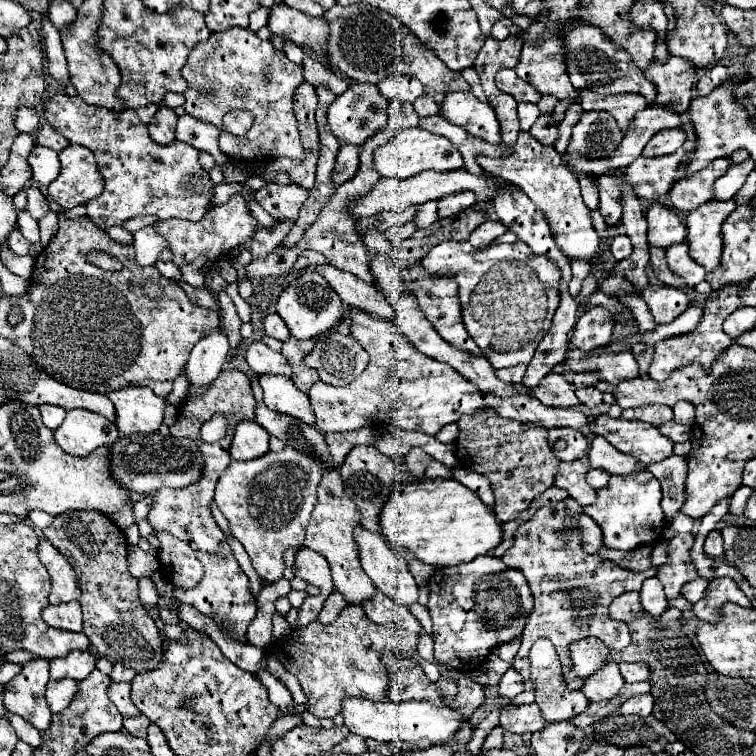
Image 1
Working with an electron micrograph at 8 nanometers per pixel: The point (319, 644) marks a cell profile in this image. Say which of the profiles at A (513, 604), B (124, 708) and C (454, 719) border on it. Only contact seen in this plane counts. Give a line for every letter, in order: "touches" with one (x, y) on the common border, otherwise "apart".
A: apart
B: apart
C: touches (359, 698)

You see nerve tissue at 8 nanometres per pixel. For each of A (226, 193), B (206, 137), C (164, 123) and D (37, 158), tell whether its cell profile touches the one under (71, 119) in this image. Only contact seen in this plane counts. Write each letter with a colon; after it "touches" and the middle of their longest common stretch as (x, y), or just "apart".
A: touches (213, 195)
B: touches (188, 144)
C: touches (156, 142)
D: apart

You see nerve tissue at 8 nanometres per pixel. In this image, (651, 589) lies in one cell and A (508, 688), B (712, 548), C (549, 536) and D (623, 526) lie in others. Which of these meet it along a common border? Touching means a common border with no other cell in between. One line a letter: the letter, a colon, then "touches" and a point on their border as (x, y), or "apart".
A: apart
B: apart
C: touches (644, 580)
D: apart

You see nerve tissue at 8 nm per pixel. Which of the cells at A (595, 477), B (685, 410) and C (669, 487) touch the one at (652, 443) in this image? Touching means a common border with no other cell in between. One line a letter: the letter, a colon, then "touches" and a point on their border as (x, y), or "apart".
A: apart
B: apart
C: touches (659, 460)

